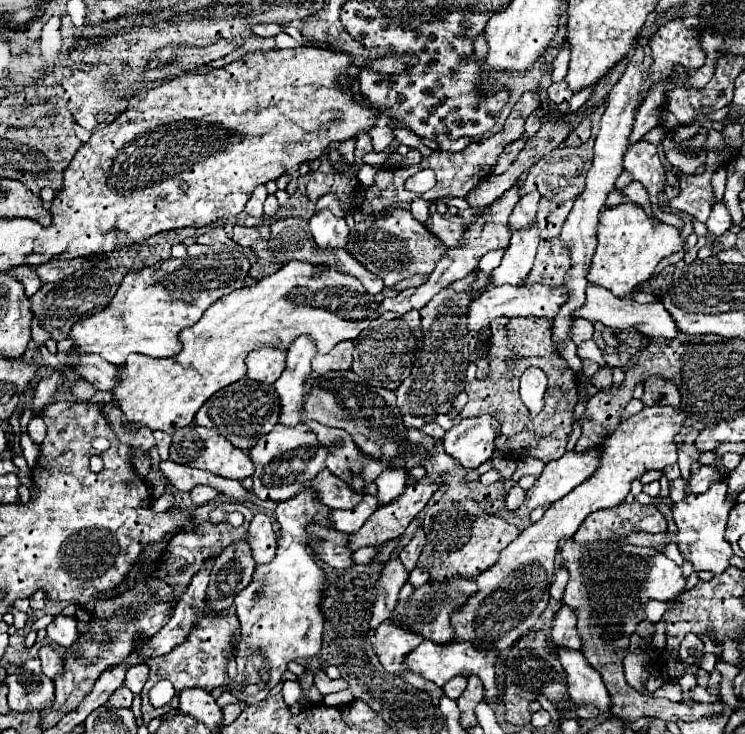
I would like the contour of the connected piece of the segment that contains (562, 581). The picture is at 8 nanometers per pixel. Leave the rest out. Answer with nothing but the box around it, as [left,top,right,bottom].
[550,568,568,602]

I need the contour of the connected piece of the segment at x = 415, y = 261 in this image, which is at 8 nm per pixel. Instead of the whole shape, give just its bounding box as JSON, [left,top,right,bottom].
[346,210,448,288]

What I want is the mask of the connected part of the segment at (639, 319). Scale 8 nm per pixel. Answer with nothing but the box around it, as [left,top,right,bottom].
[574,284,678,338]

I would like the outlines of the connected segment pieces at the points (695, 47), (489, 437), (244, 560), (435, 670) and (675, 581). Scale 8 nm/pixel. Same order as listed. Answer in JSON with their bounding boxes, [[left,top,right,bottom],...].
[[648,20,706,84],[442,416,500,468],[206,542,256,612],[406,642,498,702],[640,554,686,620]]

